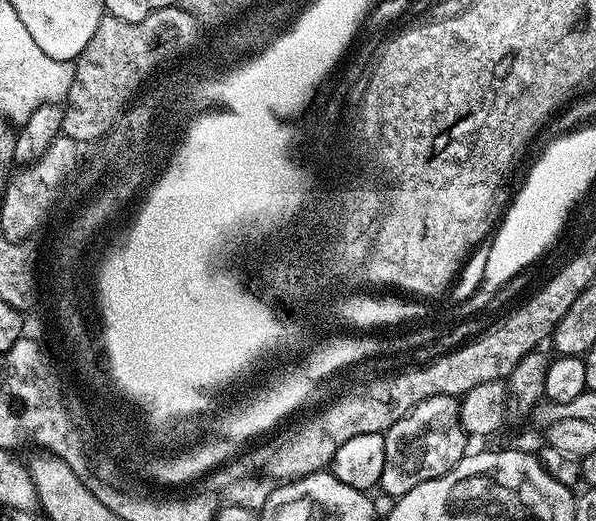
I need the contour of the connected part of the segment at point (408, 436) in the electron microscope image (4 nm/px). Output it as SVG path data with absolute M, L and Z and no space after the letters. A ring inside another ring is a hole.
M456 397L423 399L423 403L407 411L407 415L386 429L384 434L385 462L379 489L395 498L407 495L407 491L419 487L419 483L427 483L427 479L447 475L447 471L451 471L467 455L467 434L461 426L461 407Z

